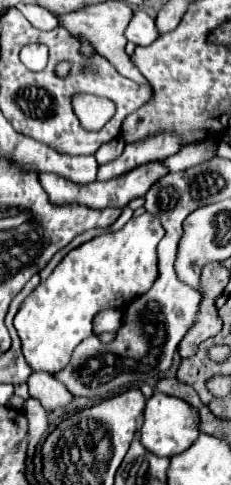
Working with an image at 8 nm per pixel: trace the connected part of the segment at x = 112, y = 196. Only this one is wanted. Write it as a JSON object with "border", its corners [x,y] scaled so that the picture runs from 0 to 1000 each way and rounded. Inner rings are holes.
{"border":[[[671,332],[662,340],[610,340],[610,344],[558,353],[524,365],[455,373],[455,377],[403,373],[403,377],[377,377],[377,381],[342,381],[342,377],[281,369],[281,365],[238,361],[238,357],[177,357],[169,373],[177,373],[186,390],[203,394],[212,414],[229,423],[359,423],[359,427],[394,427],[394,431],[455,431],[455,427],[541,427],[567,410],[619,406],[645,394],[645,386],[706,361],[723,361],[706,336]]]}

